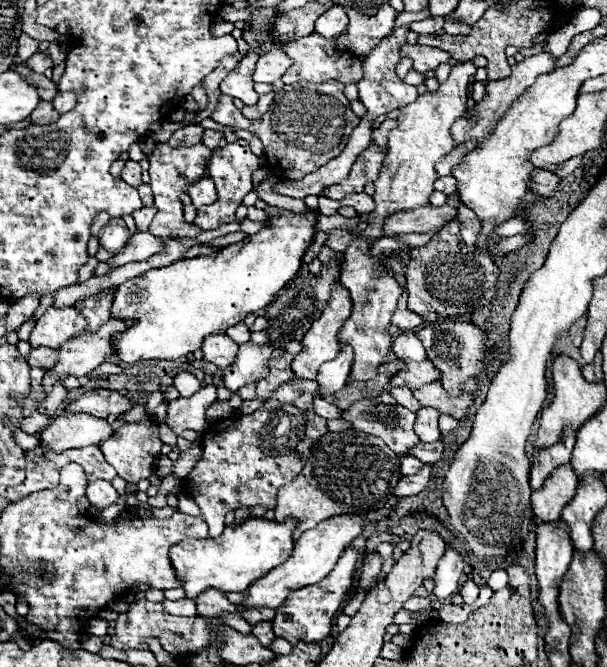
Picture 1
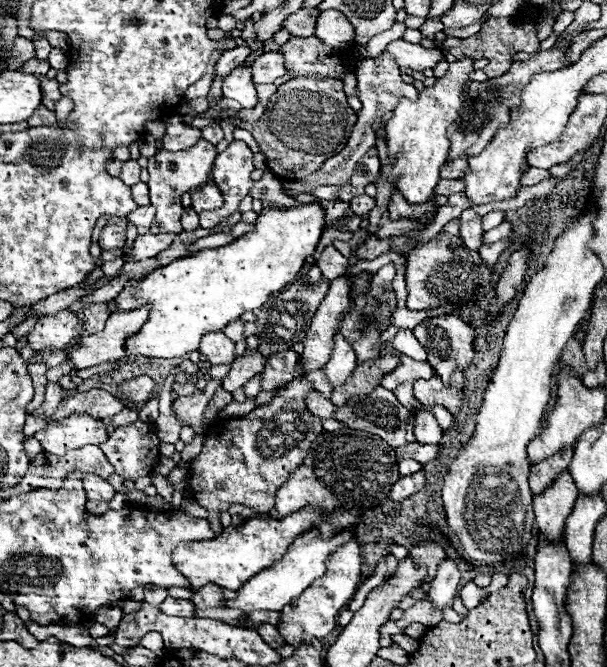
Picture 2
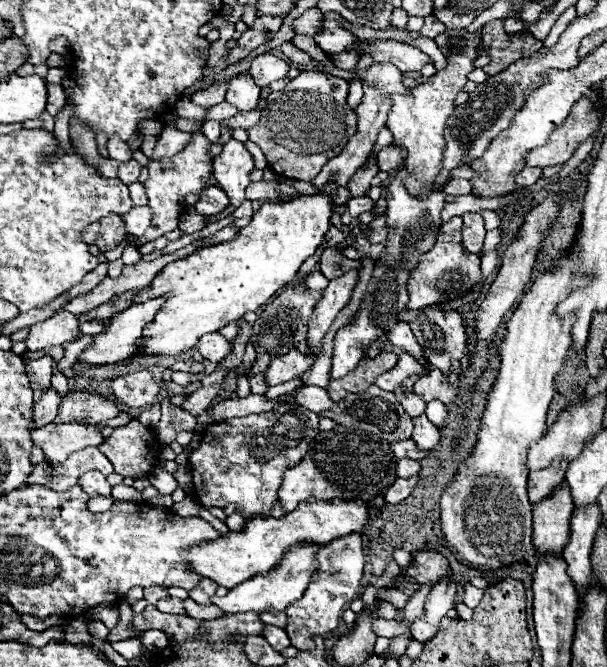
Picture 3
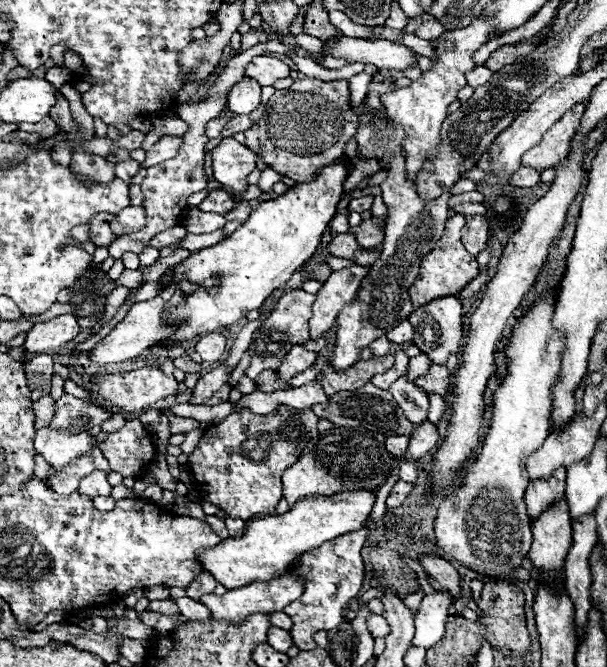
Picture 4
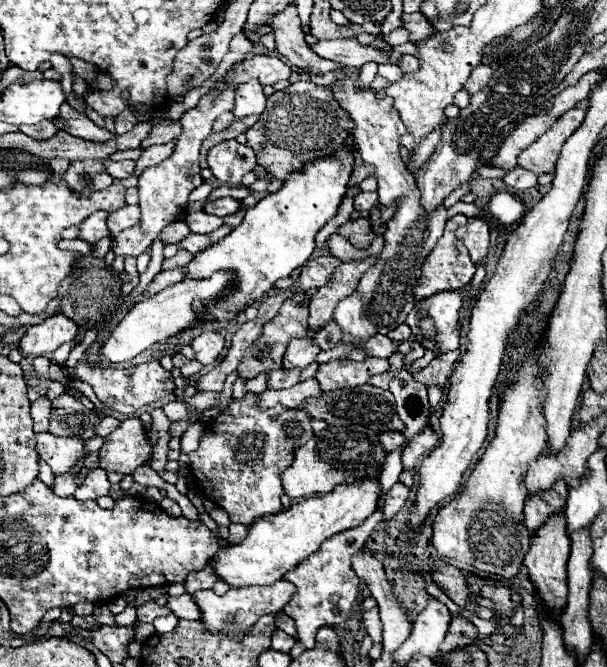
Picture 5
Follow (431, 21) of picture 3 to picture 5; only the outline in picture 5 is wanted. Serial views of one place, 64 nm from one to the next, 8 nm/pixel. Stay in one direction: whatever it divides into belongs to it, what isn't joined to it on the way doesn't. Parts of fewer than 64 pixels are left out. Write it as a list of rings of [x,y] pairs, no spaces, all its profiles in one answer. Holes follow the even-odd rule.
[[[416,12],[416,14],[404,14],[404,28],[410,30],[410,42],[418,42],[424,38],[430,38],[436,30],[434,26],[428,22],[428,18],[424,18],[424,14]]]

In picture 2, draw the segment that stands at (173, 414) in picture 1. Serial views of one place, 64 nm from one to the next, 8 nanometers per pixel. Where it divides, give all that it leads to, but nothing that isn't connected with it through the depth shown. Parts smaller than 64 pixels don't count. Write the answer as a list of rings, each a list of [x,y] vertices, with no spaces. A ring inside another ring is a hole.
[[[208,380],[204,390],[196,390],[190,396],[180,396],[178,400],[174,400],[172,410],[174,410],[176,418],[180,422],[184,422],[186,426],[192,426],[198,434],[204,434],[204,430],[206,430],[206,426],[204,426],[204,410],[212,402],[212,396],[214,396],[218,386],[220,386],[218,380]]]

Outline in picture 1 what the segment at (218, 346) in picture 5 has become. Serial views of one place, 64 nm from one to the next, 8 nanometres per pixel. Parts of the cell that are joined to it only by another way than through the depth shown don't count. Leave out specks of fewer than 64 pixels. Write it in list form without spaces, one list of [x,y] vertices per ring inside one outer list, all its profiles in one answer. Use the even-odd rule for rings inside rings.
[[[212,334],[204,340],[202,344],[202,352],[204,352],[204,360],[210,364],[216,364],[218,368],[228,368],[232,366],[236,354],[238,354],[238,344],[228,338],[226,334]]]

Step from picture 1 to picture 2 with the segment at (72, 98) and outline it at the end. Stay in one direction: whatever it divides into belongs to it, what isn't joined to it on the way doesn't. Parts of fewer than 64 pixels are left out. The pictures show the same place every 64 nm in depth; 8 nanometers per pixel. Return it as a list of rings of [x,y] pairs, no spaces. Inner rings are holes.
[[[62,96],[62,98],[56,102],[54,112],[56,112],[56,118],[58,118],[60,124],[66,122],[66,116],[72,112],[72,108],[74,108],[74,102],[72,102],[70,98],[66,98],[66,96]]]

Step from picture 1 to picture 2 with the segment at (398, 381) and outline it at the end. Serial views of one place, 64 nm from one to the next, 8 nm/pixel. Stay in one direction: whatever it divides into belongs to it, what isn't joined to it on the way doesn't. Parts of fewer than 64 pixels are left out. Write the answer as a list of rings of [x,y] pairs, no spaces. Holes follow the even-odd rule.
[[[400,356],[400,360],[402,360],[402,364],[382,378],[380,386],[384,386],[386,390],[394,390],[396,386],[410,382],[410,380],[416,382],[416,380],[422,380],[422,378],[428,380],[428,378],[434,376],[434,370],[428,362],[416,362],[408,356]]]

